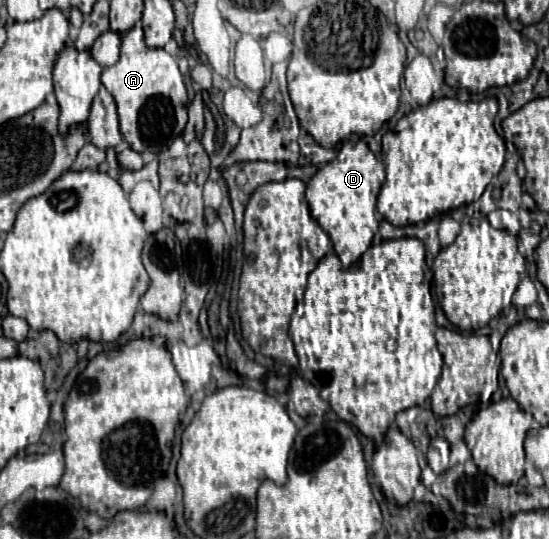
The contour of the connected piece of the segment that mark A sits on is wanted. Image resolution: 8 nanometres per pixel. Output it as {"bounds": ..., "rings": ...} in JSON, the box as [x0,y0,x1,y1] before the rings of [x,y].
{"bounds":[102,24,188,152],"rings":[[[140,24],[132,26],[128,32],[122,34],[124,42],[120,48],[120,60],[114,66],[104,68],[102,72],[102,84],[106,90],[116,98],[118,114],[120,114],[120,132],[124,134],[124,140],[130,144],[132,150],[140,152],[162,152],[166,150],[174,138],[178,138],[186,126],[186,106],[188,106],[188,94],[184,86],[184,78],[178,70],[178,62],[172,54],[168,54],[164,48],[150,48],[144,42],[144,30]]]}

